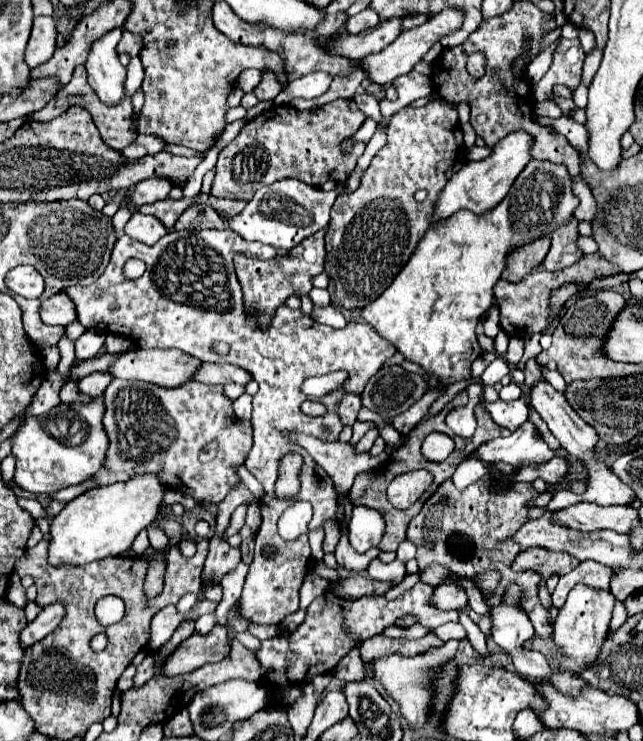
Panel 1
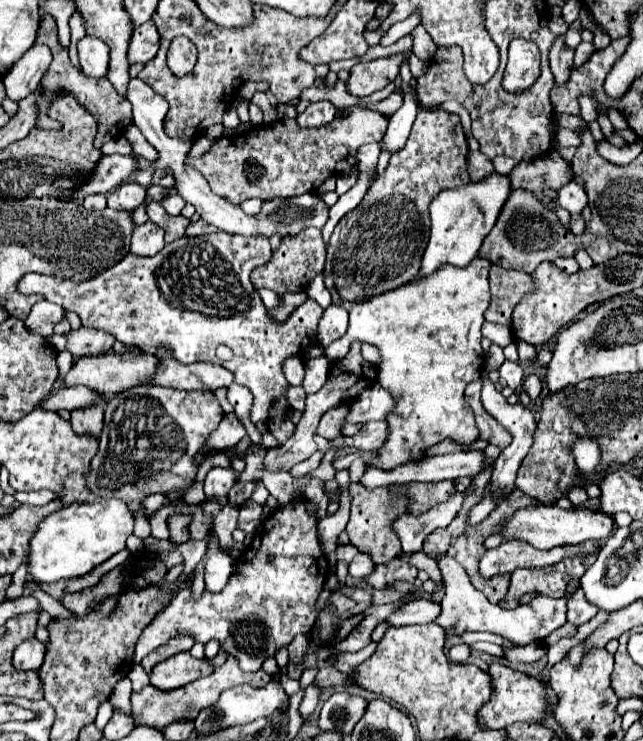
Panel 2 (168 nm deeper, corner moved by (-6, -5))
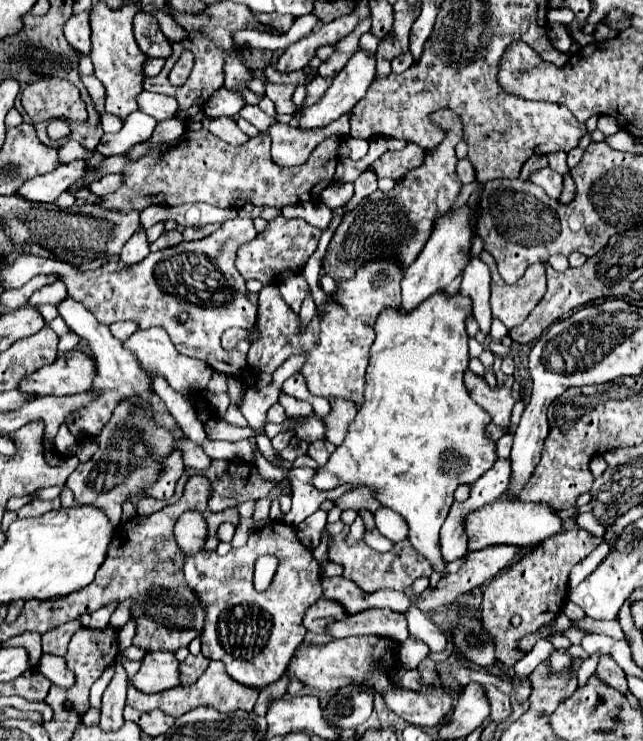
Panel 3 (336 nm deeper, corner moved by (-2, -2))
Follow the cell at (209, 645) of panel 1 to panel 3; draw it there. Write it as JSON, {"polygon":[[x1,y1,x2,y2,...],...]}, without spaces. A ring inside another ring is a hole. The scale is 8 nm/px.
{"polygon":[[168,651,146,653,138,673,128,677,128,681,142,693,160,693,172,689,180,685,178,661]]}

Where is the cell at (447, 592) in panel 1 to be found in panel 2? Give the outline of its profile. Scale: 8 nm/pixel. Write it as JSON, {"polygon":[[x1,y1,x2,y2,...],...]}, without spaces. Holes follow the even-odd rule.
{"polygon":[[418,598,402,606,398,612,388,616,392,626,408,626,408,624,430,624,440,616,440,604,430,598]]}

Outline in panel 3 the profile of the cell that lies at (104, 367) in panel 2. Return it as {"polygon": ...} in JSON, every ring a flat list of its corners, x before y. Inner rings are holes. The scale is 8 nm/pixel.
{"polygon":[[70,351,70,353,62,353,48,367,42,367,40,371,26,375,20,381,18,391,38,397,78,395,90,391,94,375,96,375,94,361,86,353]]}

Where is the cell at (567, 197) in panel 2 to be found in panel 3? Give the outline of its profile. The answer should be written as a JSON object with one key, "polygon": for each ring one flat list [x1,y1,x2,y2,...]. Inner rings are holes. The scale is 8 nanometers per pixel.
{"polygon":[[542,167,542,169,536,169,532,171,532,175,528,177,530,183,536,183,538,187,542,187,552,199,558,199,560,197,560,191,562,191,562,175,550,167]]}

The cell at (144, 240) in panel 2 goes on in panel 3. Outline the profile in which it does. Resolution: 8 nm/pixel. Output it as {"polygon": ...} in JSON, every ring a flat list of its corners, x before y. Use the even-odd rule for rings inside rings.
{"polygon":[[140,229,138,233,134,233,128,243,122,247,122,253,120,253,120,261,126,263,126,265,134,265,134,263,140,263,146,255,150,253,150,245,146,241,146,233,144,229]]}

